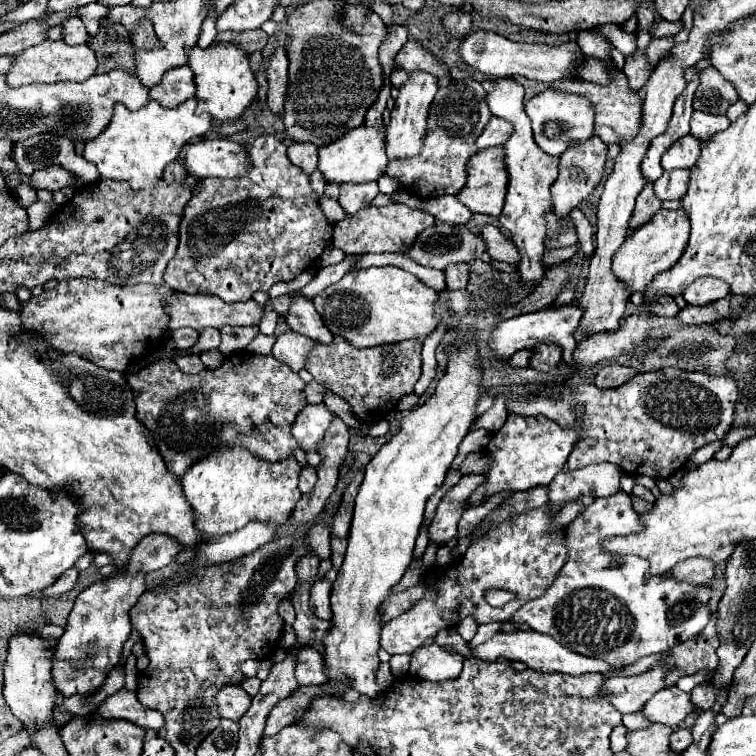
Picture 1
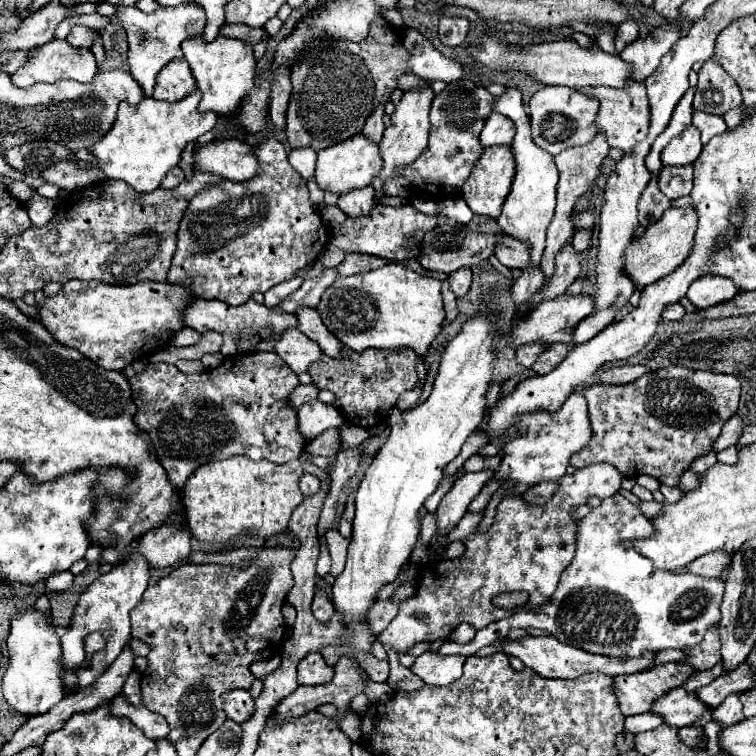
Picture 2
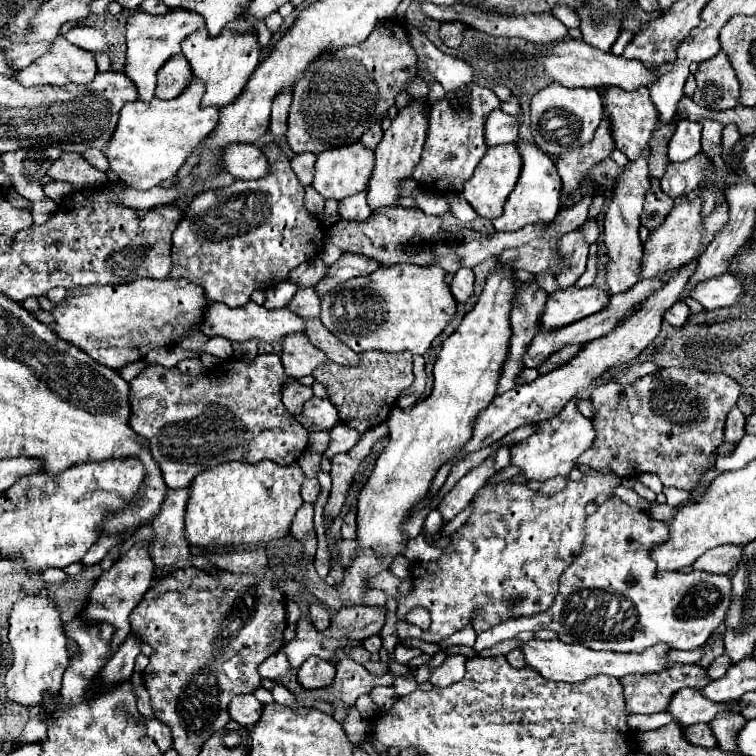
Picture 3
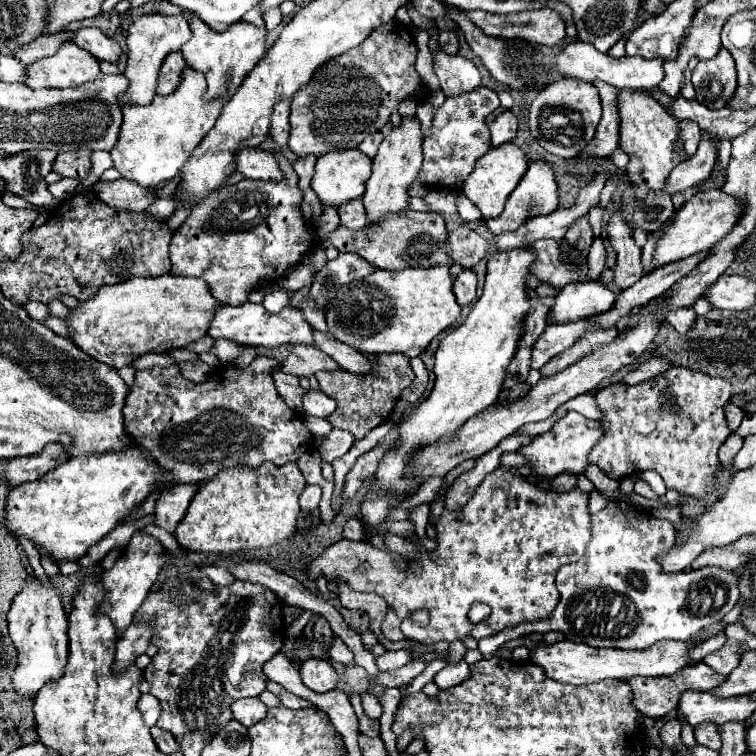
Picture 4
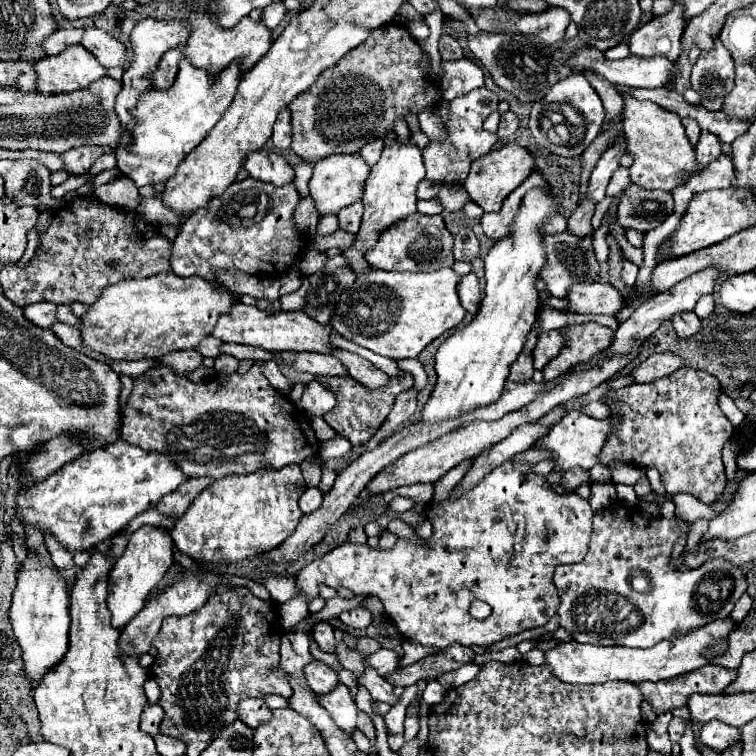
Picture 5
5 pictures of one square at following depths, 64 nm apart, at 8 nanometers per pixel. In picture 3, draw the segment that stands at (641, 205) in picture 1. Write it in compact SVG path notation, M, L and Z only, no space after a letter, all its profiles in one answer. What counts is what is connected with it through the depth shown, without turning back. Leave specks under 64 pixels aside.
M652 178L650 180L650 190L644 198L644 212L640 216L642 226L646 226L648 230L654 230L656 226L662 224L662 220L666 218L666 214L672 210L674 200L668 198L668 194L664 194L658 186L658 180Z

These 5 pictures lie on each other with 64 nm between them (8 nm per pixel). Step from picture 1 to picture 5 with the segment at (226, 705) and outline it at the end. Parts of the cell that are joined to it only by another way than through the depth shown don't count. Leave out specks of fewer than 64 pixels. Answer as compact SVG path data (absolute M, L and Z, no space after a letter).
M248 698L238 706L238 720L242 720L248 728L256 728L270 718L270 708L262 698Z

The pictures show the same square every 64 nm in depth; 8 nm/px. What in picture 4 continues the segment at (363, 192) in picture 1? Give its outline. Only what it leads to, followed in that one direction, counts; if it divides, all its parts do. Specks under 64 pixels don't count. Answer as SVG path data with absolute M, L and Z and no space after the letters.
M354 198L352 202L346 202L344 206L338 206L340 214L340 224L356 230L366 224L366 214L364 214L364 204L362 198Z

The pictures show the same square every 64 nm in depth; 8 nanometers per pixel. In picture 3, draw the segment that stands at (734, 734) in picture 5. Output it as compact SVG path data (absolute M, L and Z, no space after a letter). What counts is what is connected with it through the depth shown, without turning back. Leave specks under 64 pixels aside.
M708 724L686 726L684 728L684 738L690 744L696 744L696 746L704 746L704 748L714 748L716 746L716 738L714 738L714 734L712 734Z

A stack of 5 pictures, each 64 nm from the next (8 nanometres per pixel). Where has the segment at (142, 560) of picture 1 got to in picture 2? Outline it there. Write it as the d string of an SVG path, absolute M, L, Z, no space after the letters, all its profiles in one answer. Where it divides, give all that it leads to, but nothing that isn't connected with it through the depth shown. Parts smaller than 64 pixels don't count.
M168 522L162 528L146 532L140 538L136 552L148 560L150 568L168 568L190 554L190 540L192 534L188 530L178 530Z

